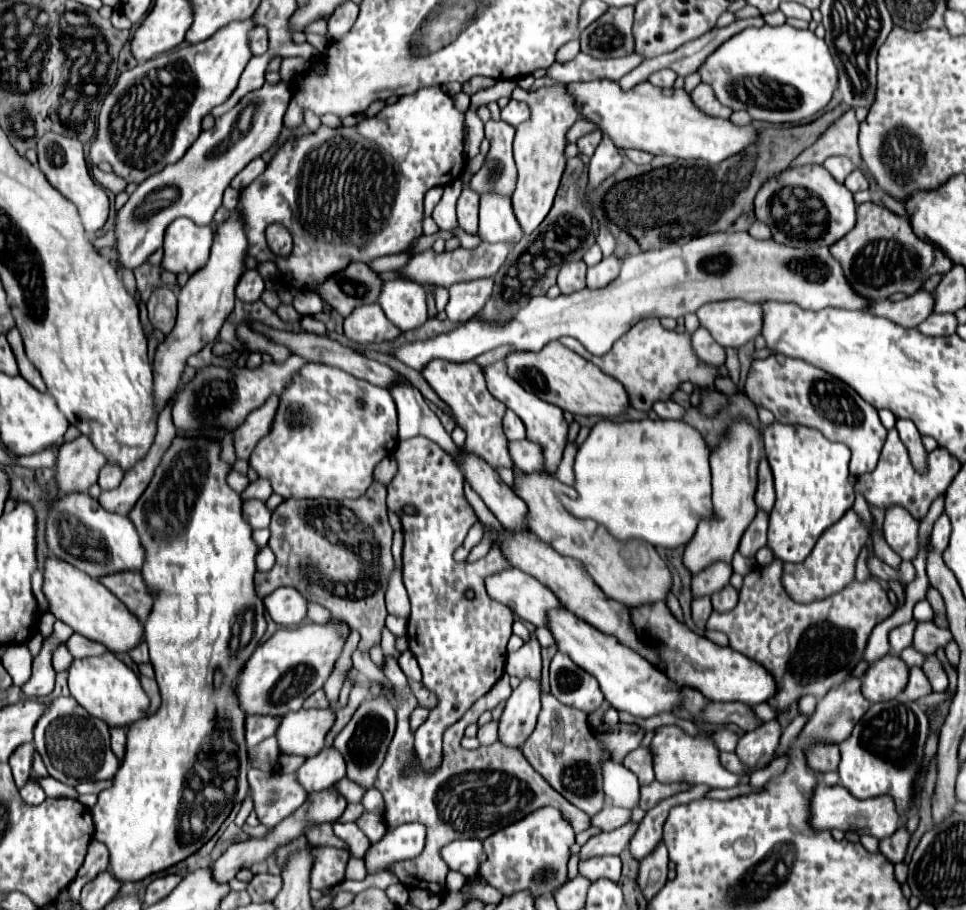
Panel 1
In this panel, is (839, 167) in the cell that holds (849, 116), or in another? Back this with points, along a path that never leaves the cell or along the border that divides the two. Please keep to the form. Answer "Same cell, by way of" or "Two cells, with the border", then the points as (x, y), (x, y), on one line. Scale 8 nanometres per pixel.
Two cells, with the border (823, 165), (825, 163), (825, 160), (827, 160), (827, 158), (830, 158), (831, 156), (848, 156), (856, 164), (856, 167)

